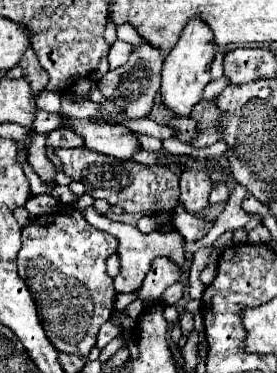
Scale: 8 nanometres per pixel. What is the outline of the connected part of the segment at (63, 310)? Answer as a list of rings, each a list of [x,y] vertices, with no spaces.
[[[80,195],[76,205],[68,213],[48,213],[32,219],[30,225],[22,227],[22,249],[18,251],[18,275],[28,285],[32,299],[36,301],[40,323],[46,331],[46,337],[62,353],[88,355],[96,345],[96,335],[102,323],[106,323],[114,311],[112,303],[116,297],[112,277],[106,271],[106,259],[118,251],[118,239],[110,233],[104,233],[92,227],[84,219],[84,209],[90,207],[94,199],[90,195]]]

